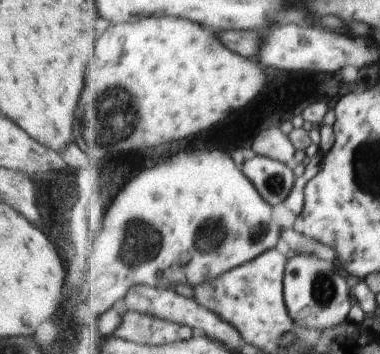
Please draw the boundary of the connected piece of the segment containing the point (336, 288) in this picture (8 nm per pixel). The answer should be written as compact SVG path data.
M299 254L290 258L286 270L286 303L299 326L309 330L329 330L349 320L355 300L348 275L338 263L315 254Z

